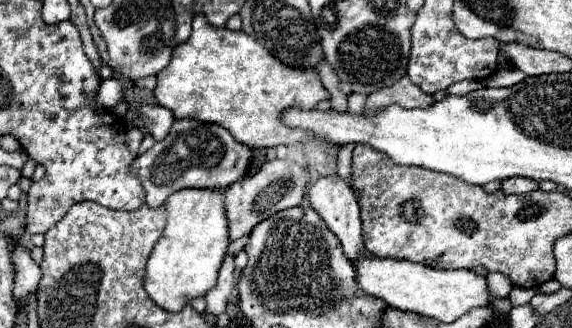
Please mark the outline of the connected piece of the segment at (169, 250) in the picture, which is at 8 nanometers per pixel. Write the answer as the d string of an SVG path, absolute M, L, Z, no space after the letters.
M210 189L176 191L166 199L166 211L168 211L168 223L164 235L154 245L152 255L146 263L144 289L150 295L150 299L164 311L182 311L186 305L190 305L192 299L204 297L216 285L218 269L226 255L228 239L226 239L226 211L222 207L222 191L210 191Z

